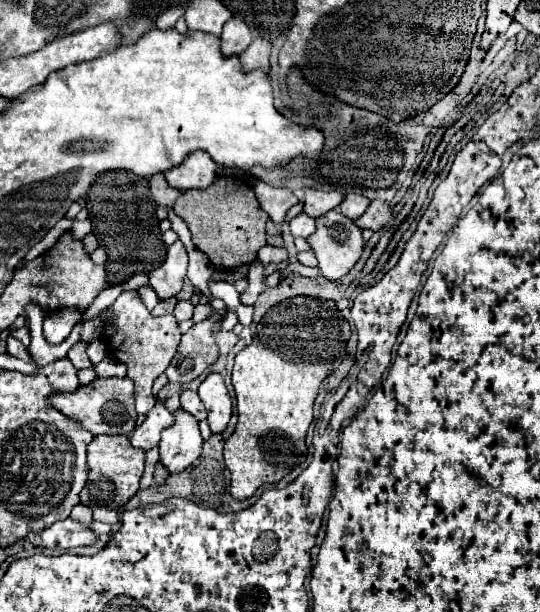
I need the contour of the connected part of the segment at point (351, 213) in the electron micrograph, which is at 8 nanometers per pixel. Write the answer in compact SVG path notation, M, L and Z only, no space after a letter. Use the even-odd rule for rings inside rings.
M352 193L352 195L344 197L344 201L338 205L338 209L350 219L358 219L368 209L368 205L370 205L370 201L366 197Z

